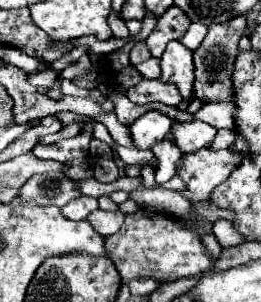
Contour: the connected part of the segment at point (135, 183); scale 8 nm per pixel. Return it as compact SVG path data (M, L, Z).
M119 178L119 180L115 180L113 184L109 184L109 188L111 188L111 192L113 190L125 190L125 192L135 192L135 190L139 190L141 188L141 178Z

